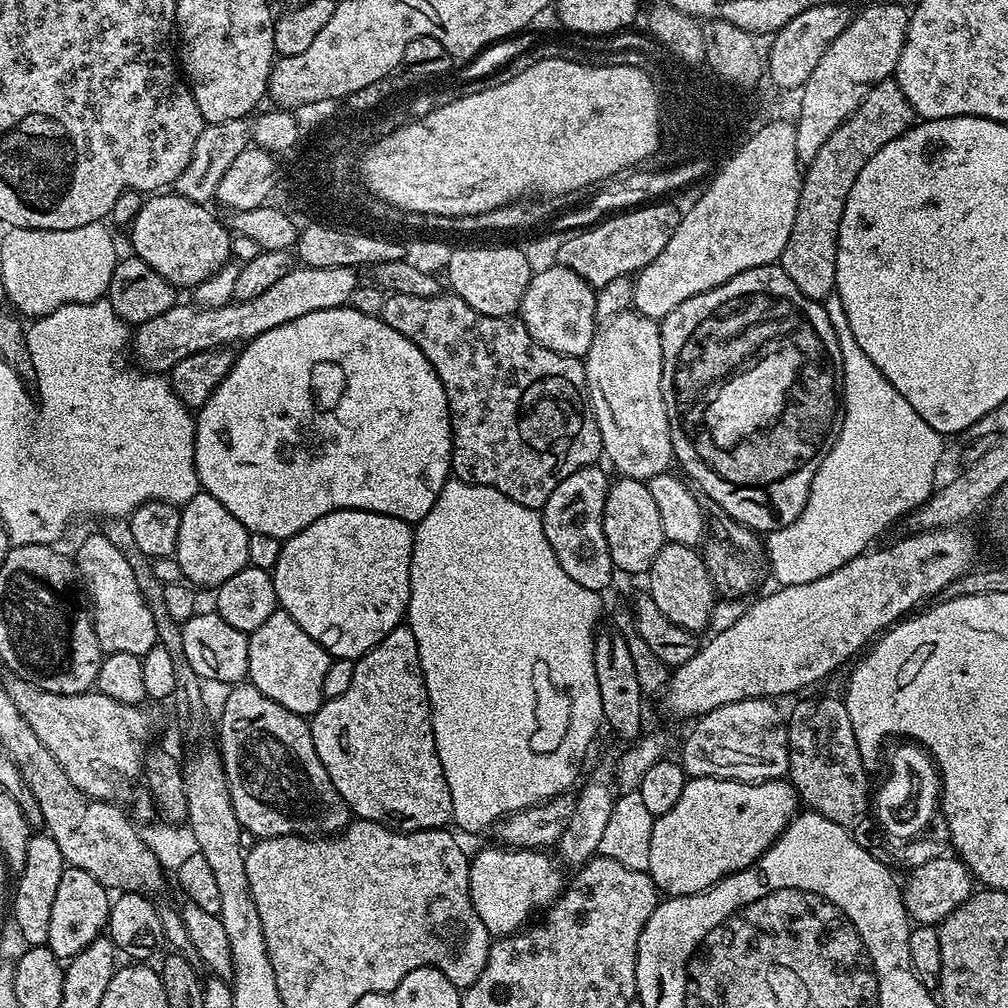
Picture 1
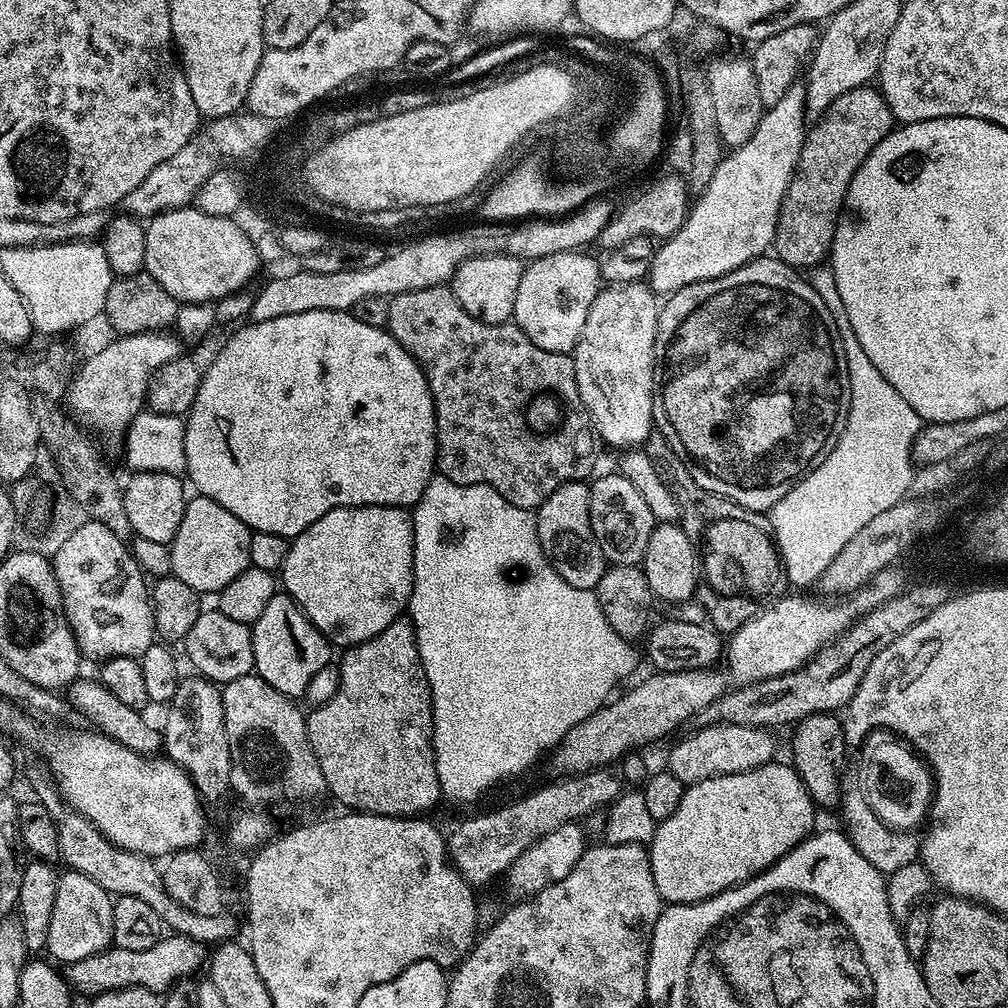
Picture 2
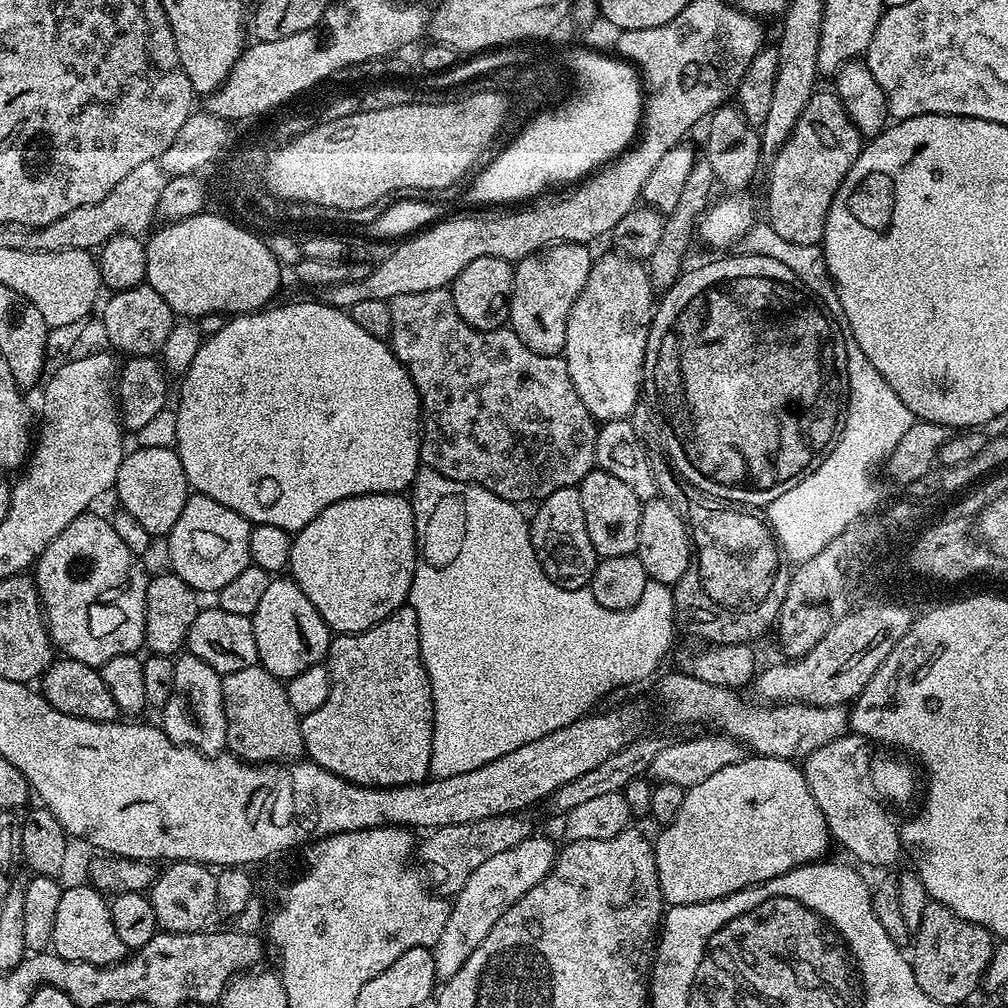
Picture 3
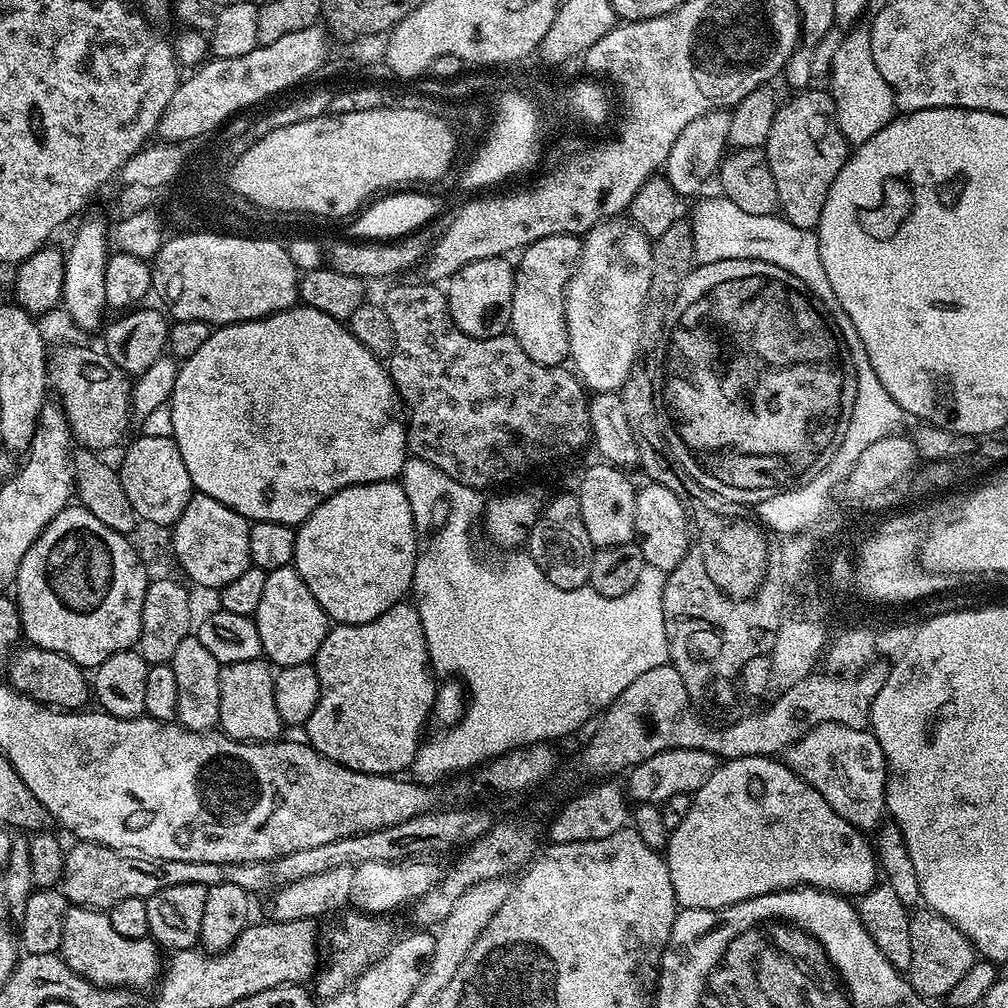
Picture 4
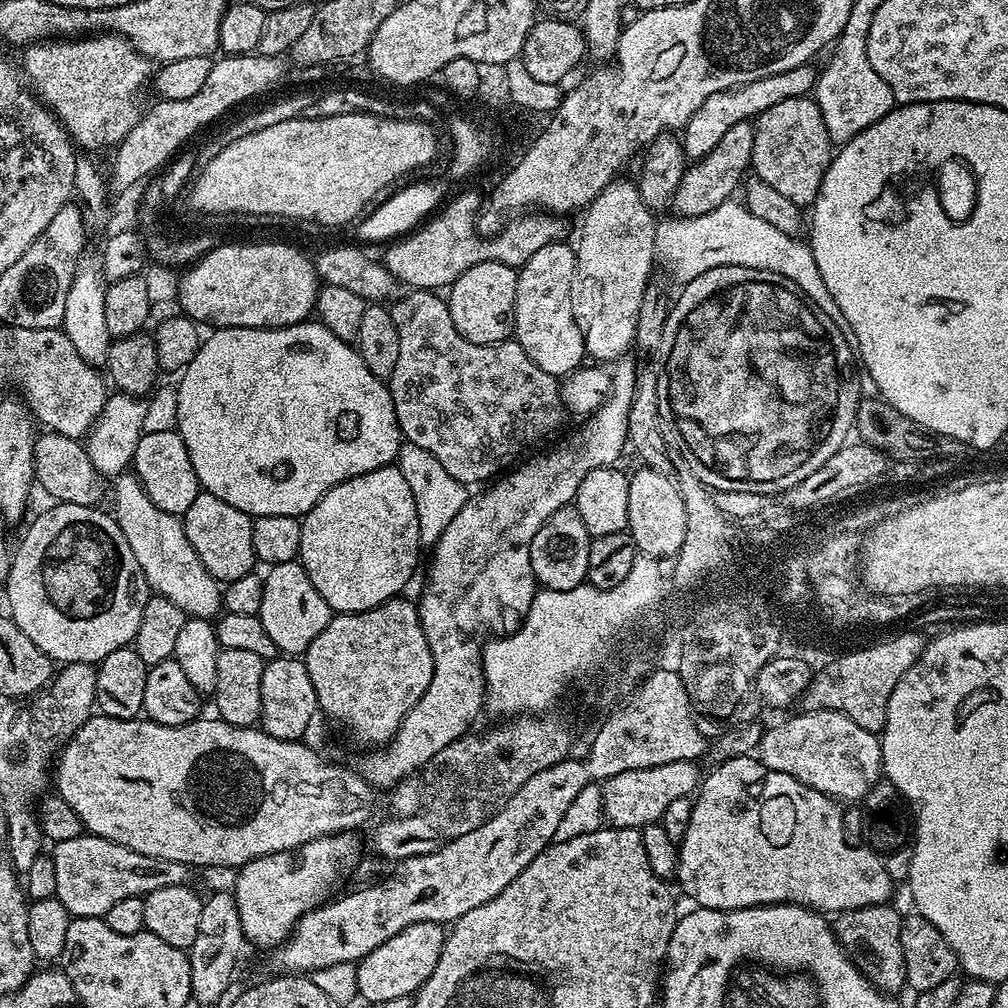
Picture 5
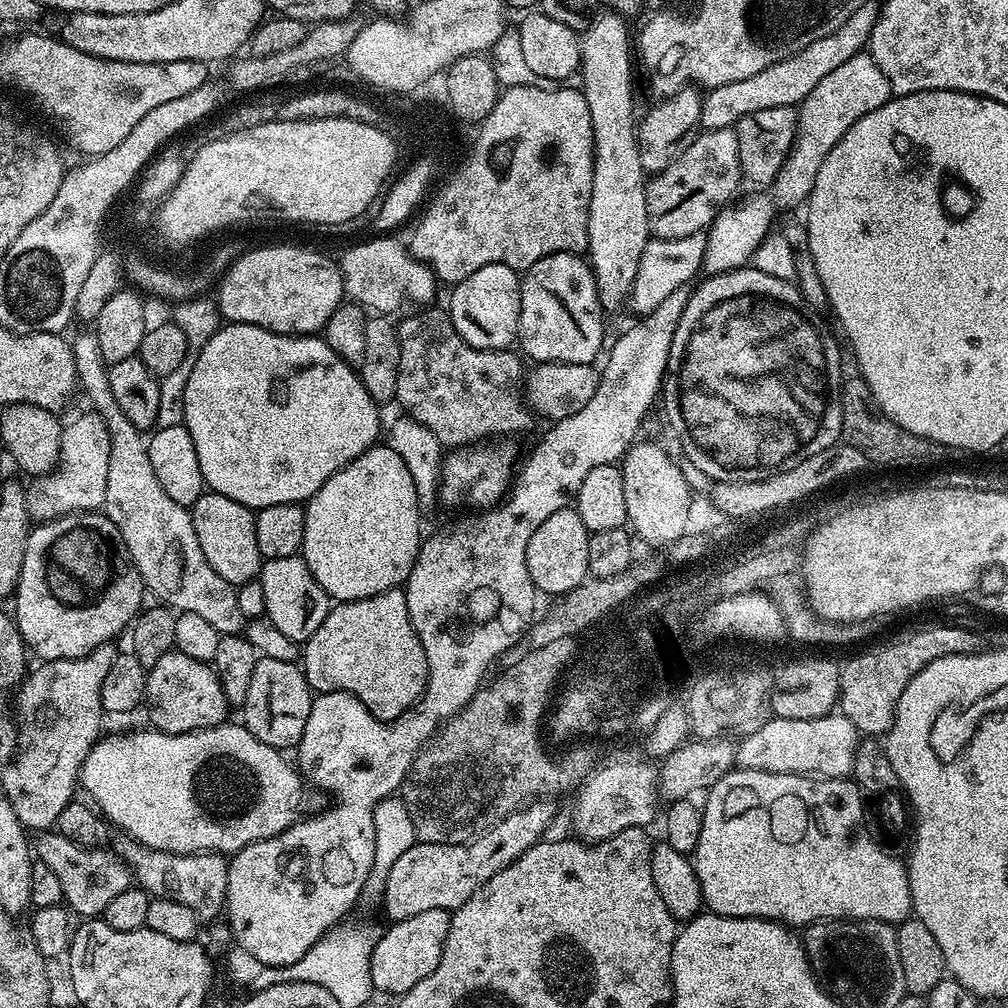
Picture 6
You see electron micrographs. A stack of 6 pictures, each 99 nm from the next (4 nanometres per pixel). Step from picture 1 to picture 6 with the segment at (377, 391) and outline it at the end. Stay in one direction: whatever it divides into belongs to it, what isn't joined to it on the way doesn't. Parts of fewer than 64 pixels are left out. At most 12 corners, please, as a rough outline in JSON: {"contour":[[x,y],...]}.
{"contour":[[225,323],[184,427],[211,491],[303,505],[382,436],[319,335]]}

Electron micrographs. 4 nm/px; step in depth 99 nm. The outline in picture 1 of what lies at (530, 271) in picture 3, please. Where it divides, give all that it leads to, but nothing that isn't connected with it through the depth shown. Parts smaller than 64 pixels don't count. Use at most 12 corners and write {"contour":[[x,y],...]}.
{"contour":[[555,263],[533,272],[520,321],[546,350],[581,358],[597,289]]}

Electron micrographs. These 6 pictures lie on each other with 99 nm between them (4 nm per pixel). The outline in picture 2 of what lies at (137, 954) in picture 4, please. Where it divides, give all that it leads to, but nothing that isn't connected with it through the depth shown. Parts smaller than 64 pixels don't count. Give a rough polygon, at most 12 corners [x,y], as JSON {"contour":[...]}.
{"contour":[[61,871],[47,955],[67,966],[113,943],[109,892]]}

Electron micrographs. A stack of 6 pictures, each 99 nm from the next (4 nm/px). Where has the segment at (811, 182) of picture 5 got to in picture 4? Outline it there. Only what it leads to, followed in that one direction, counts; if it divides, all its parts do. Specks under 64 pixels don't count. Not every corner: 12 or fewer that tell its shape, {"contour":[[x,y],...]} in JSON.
{"contour":[[827,91],[779,105],[764,153],[779,211],[820,223],[850,145]]}

